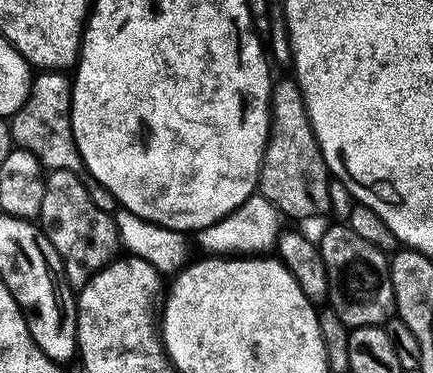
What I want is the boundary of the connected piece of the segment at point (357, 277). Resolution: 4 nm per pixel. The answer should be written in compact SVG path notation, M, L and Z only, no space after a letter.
M346 223L332 225L318 237L322 263L326 263L328 280L327 304L342 319L349 330L371 325L387 326L393 320L396 296L392 286L392 270L389 254L382 252L374 243L366 243Z

